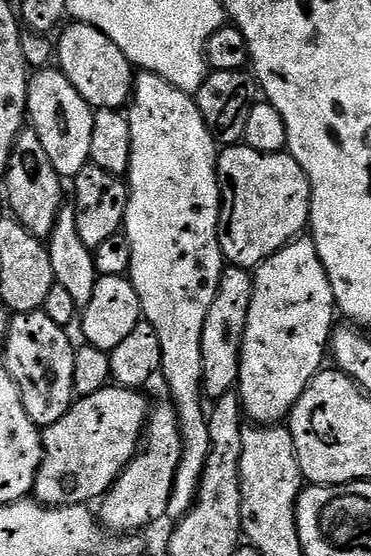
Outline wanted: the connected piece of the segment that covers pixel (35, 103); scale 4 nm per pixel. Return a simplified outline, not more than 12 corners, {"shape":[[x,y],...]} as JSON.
{"shape":[[61,69],[29,78],[29,124],[59,177],[90,161],[95,110]]}

